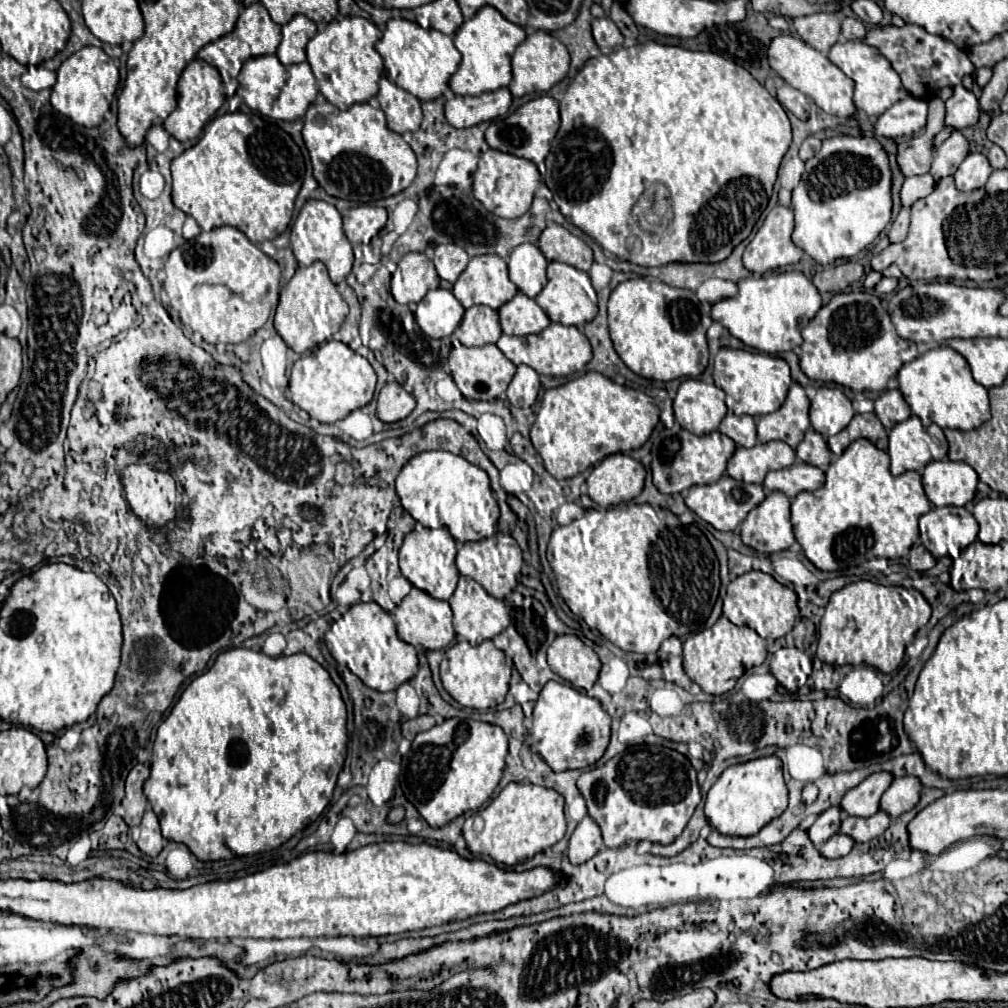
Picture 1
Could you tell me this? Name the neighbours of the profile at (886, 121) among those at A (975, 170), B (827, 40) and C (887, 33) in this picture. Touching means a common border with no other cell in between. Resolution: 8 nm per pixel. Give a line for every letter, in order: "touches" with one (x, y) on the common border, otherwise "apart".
A: apart
B: apart
C: touches (918, 96)

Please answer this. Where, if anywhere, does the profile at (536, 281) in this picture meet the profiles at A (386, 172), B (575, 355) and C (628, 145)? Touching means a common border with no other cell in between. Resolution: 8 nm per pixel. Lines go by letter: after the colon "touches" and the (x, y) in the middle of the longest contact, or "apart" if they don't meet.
A: apart
B: apart
C: apart

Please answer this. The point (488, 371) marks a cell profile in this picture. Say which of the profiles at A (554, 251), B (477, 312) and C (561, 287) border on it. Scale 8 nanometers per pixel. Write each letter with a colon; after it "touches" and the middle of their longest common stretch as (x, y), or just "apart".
A: apart
B: touches (474, 346)
C: apart

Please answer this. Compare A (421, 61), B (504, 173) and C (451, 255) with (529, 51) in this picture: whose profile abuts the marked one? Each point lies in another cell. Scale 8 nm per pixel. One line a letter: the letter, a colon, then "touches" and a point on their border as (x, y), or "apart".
A: apart
B: apart
C: apart

